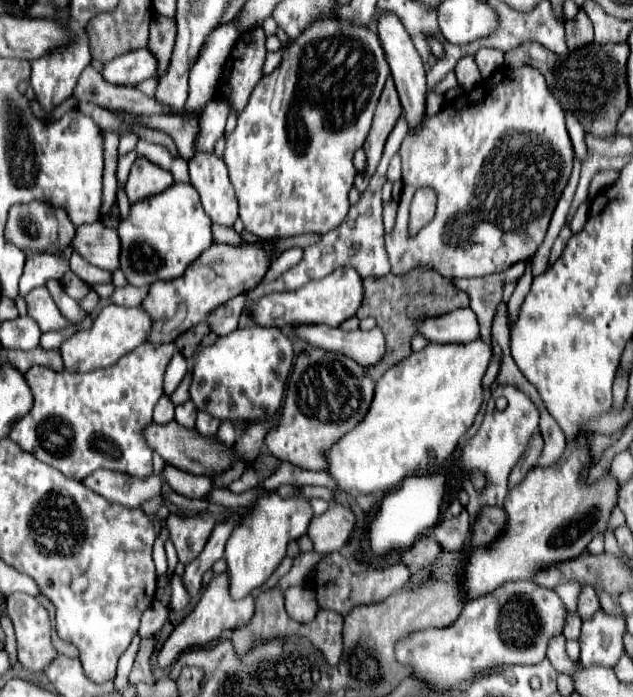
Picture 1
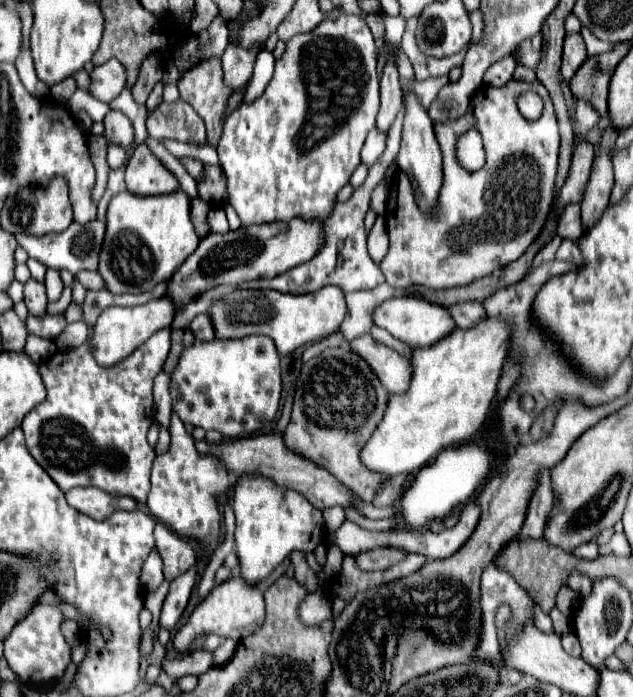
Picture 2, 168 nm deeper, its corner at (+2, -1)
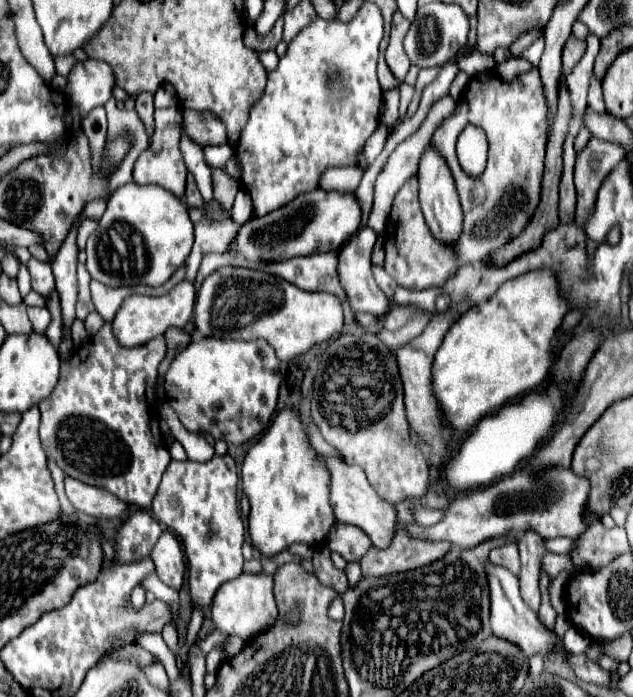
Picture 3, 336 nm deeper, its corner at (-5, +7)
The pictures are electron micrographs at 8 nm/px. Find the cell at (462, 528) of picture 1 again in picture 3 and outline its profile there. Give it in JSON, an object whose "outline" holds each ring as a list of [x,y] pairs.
{"outline":[[[551,468],[537,476],[531,476],[527,470],[517,470],[489,488],[457,494],[441,522],[429,528],[419,524],[405,524],[405,528],[411,536],[423,536],[423,540],[447,540],[459,548],[473,548],[489,538],[499,538],[507,532],[525,532],[529,528],[537,530],[543,538],[579,538],[585,530],[583,510],[589,494],[587,484],[585,478],[579,478],[565,468]]]}

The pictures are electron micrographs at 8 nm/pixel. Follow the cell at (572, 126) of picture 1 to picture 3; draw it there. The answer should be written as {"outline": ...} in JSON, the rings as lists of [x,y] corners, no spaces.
{"outline":[[[511,57],[507,61],[496,66],[496,73],[507,82],[512,81],[517,75],[533,68],[533,65],[527,60],[517,57]]]}

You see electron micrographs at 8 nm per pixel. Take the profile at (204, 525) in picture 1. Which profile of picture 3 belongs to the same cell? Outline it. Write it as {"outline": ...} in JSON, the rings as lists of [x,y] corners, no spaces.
{"outline":[[[165,530],[159,538],[159,542],[155,544],[151,558],[157,566],[157,576],[173,586],[173,588],[181,588],[183,578],[185,578],[185,556],[183,556],[183,548],[177,540],[177,536],[171,530]]]}

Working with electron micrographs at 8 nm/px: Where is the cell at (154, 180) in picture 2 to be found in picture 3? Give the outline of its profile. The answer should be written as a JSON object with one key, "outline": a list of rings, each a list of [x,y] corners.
{"outline":[[[159,108],[155,110],[155,132],[151,138],[151,144],[139,154],[135,168],[133,168],[133,180],[137,184],[157,184],[171,194],[183,198],[185,194],[185,178],[187,168],[179,152],[179,136],[181,136],[181,114],[179,108]]]}

